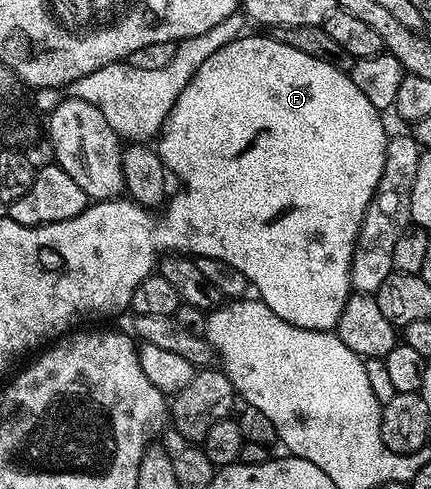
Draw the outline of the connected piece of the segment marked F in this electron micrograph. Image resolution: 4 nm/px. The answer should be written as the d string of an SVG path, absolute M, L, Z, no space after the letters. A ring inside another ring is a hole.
M244 34L229 42L229 46L221 46L217 54L212 54L201 65L201 70L193 74L189 86L181 90L181 98L177 98L171 115L163 124L163 131L157 137L157 151L167 172L176 181L183 177L183 172L191 172L191 248L186 255L229 262L229 266L234 266L236 270L241 270L241 274L245 274L248 285L254 291L255 288L259 291L256 292L258 299L269 306L273 314L277 314L277 318L285 318L285 322L302 326L305 330L329 332L338 329L343 301L353 294L350 275L355 244L359 241L359 231L365 212L369 210L369 202L379 189L389 131L383 125L384 117L381 112L361 94L348 73L337 70L337 66L329 66L329 62L321 62L321 58L312 58L309 54L301 54L301 50L293 50L293 46L276 40L274 35L263 35L267 36ZM338 268L343 276L334 276L331 273Z

